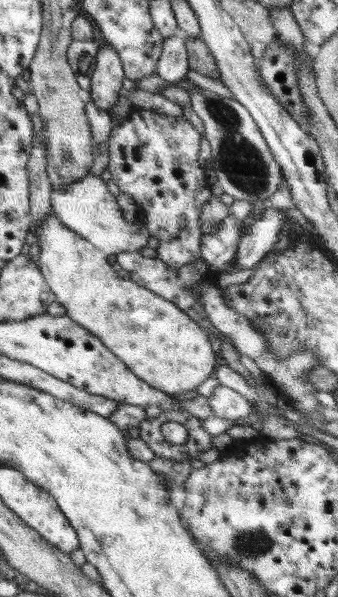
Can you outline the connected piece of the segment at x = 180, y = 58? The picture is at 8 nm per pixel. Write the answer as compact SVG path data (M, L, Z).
M180 32L165 39L157 69L158 77L169 83L182 81L186 78L190 68L185 37Z

